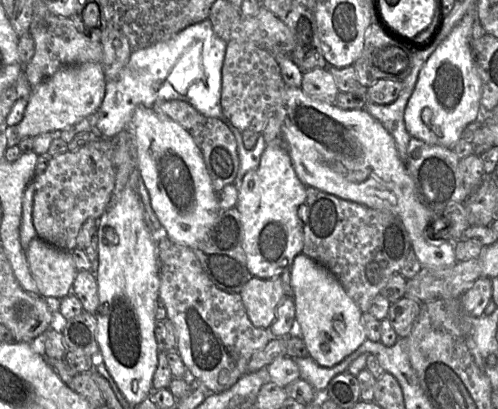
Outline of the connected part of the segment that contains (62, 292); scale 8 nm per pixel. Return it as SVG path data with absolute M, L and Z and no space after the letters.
M39 238L31 241L26 255L38 293L56 314L58 325L62 322L60 313L57 313L59 303L72 294L72 286L78 273L73 259L69 251L57 249Z

